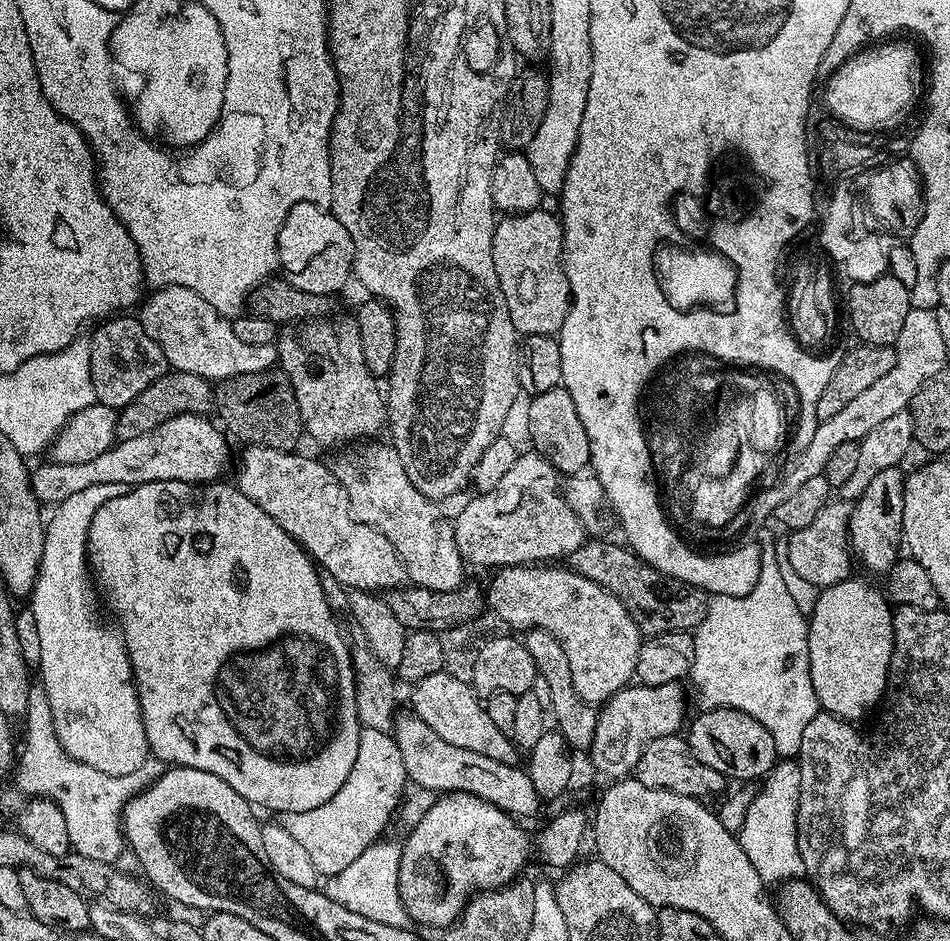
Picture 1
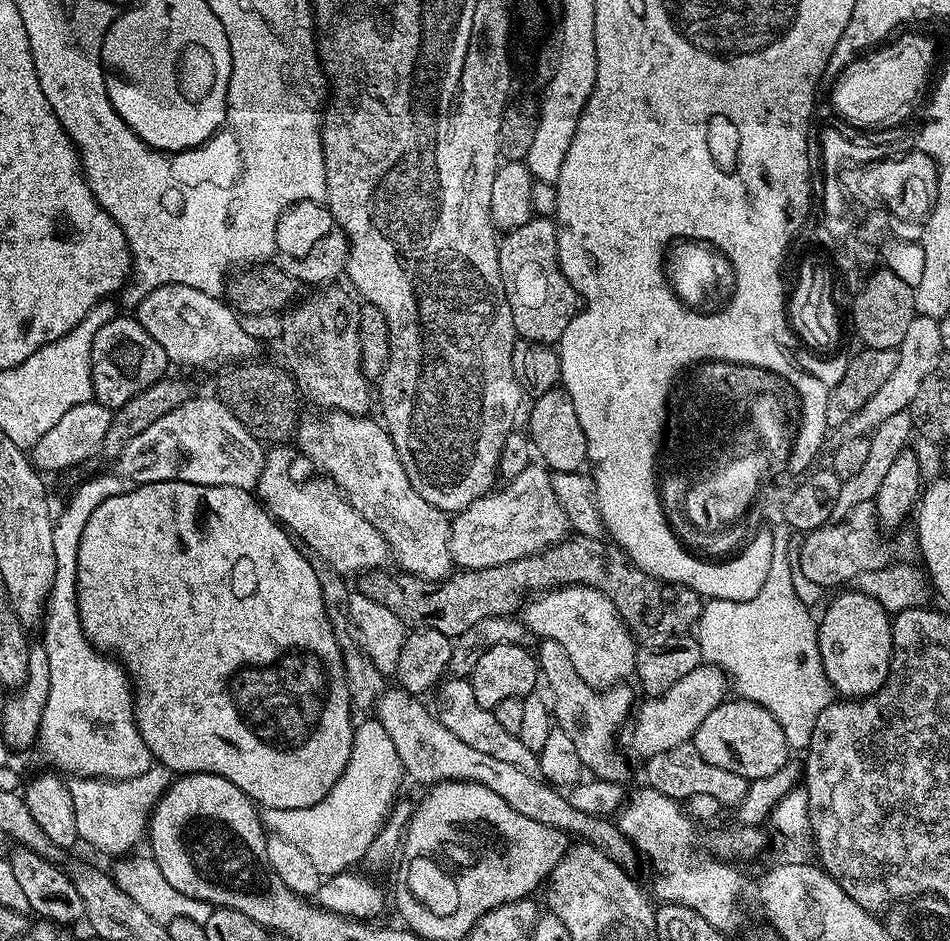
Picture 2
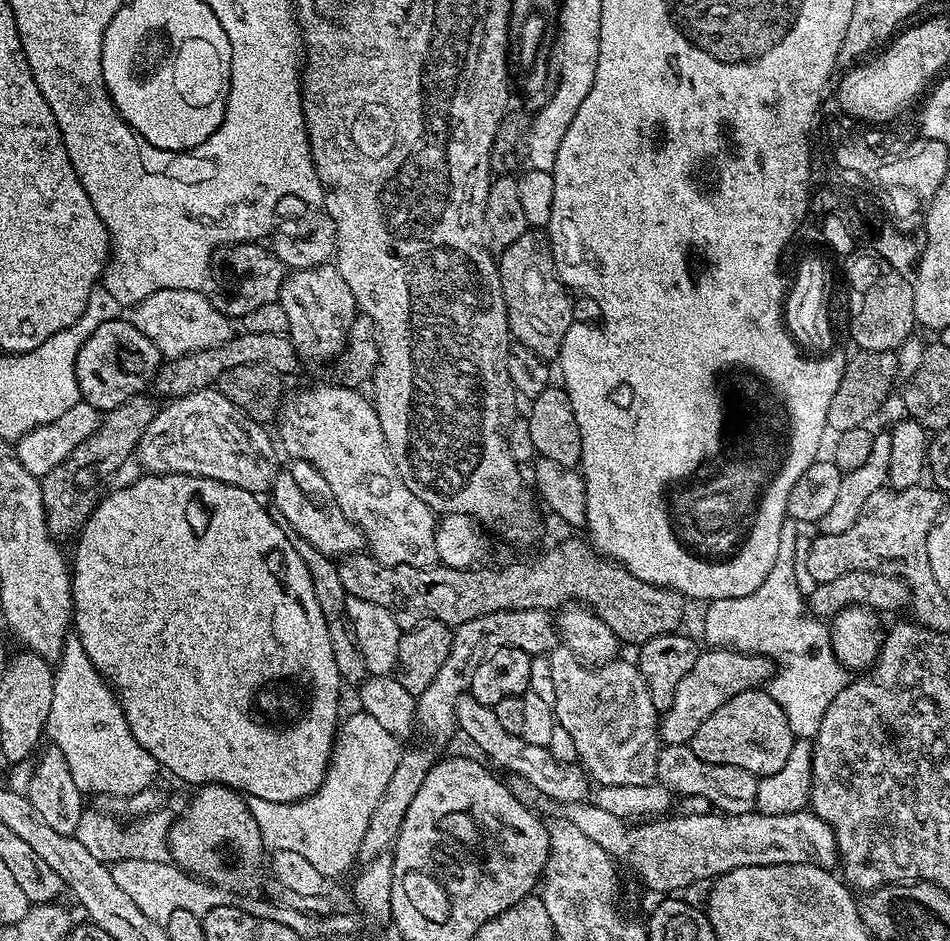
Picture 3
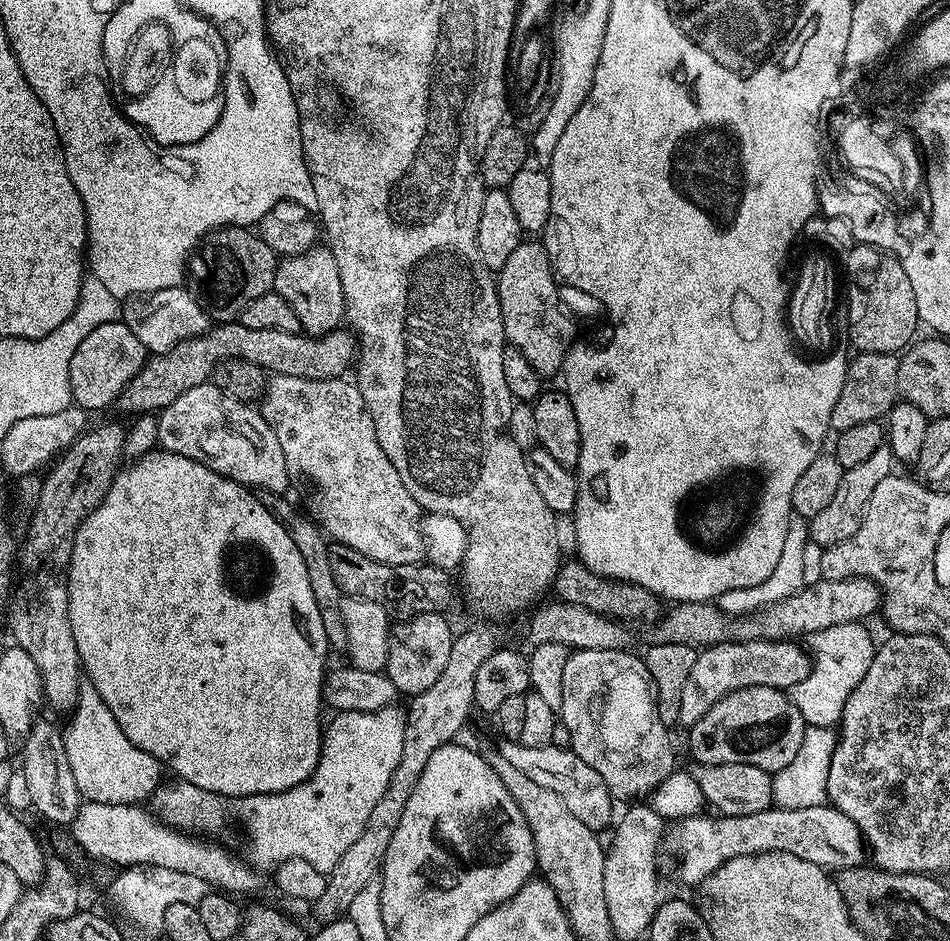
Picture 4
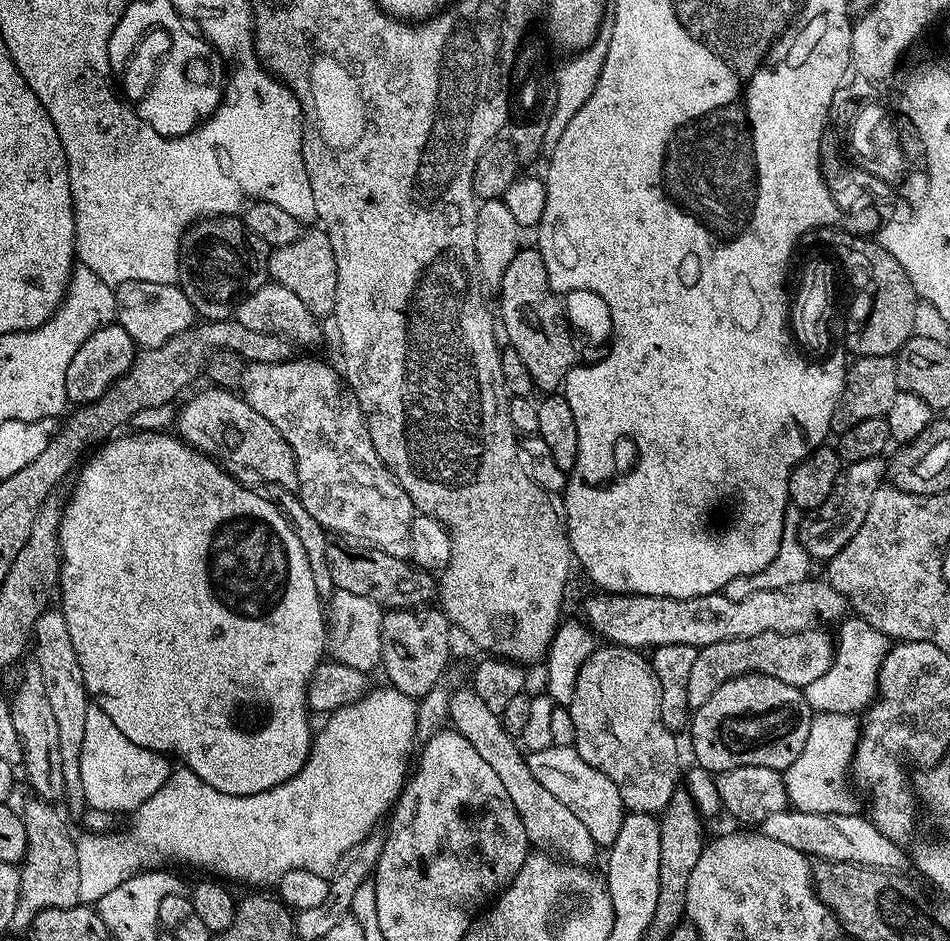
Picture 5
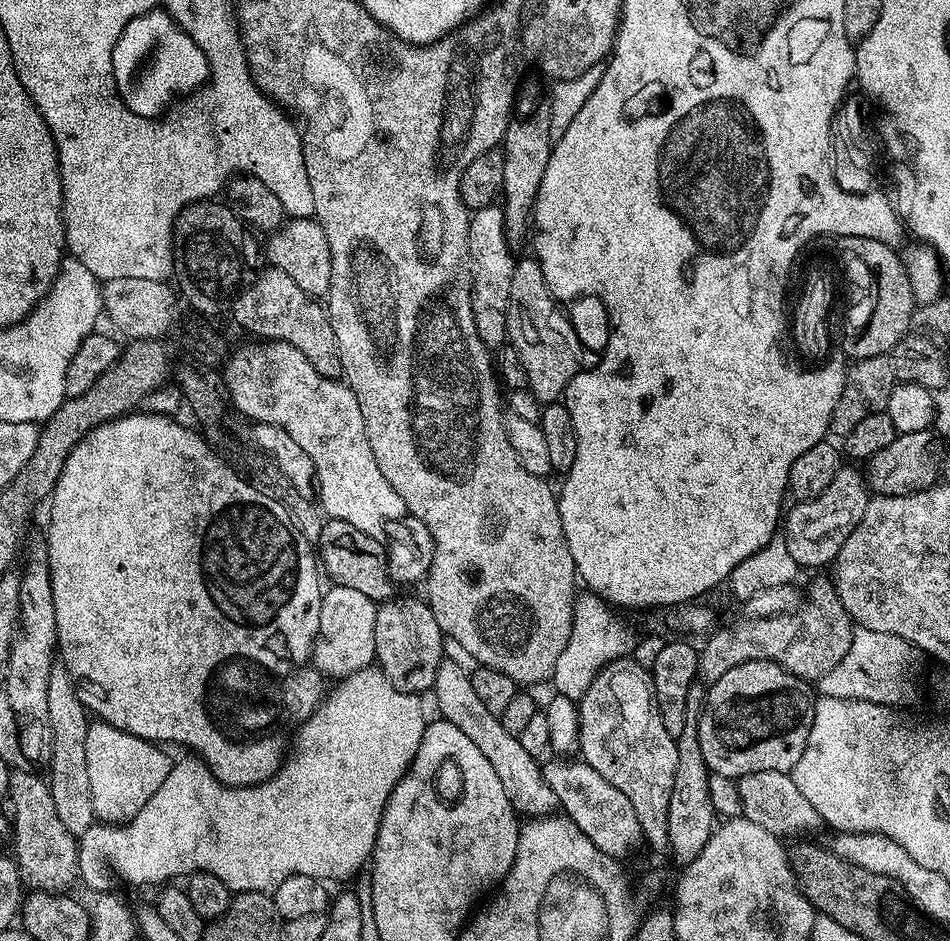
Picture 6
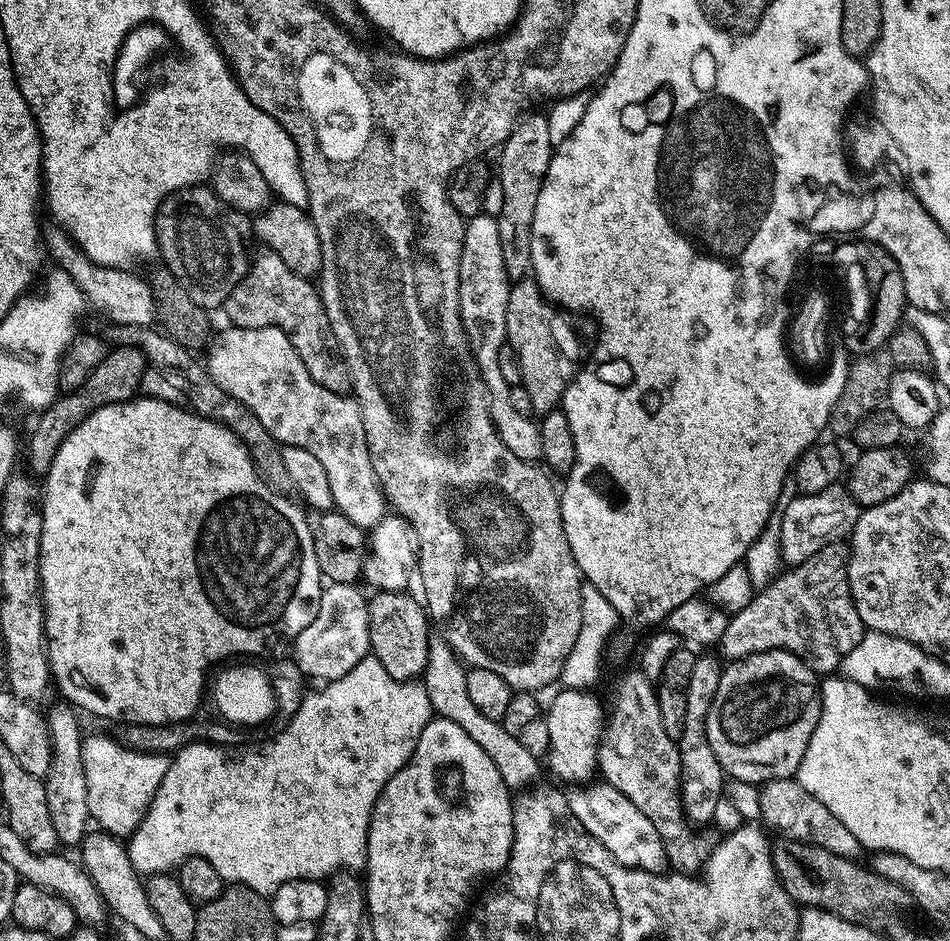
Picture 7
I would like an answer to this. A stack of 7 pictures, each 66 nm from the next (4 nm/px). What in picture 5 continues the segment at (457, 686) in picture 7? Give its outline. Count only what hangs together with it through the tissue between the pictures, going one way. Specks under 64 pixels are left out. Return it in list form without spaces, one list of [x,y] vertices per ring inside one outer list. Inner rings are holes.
[[[464,686],[451,693],[448,718],[451,727],[460,732],[462,738],[466,738],[466,742],[470,742],[470,746],[474,746],[479,756],[493,768],[494,774],[498,774],[506,795],[510,802],[514,802],[514,810],[518,810],[522,818],[529,845],[559,854],[565,861],[573,864],[591,865],[591,860],[598,852],[598,845],[594,838],[590,838],[590,830],[586,830],[586,826],[582,826],[582,822],[578,822],[578,818],[570,814],[570,809],[562,806],[562,802],[558,802],[558,798],[550,794],[550,790],[546,790],[546,786],[542,786],[538,778],[534,778],[534,774],[530,774],[530,766],[521,745],[513,736],[506,734],[499,715],[486,707],[486,702],[482,702],[482,698],[478,698],[471,687]]]

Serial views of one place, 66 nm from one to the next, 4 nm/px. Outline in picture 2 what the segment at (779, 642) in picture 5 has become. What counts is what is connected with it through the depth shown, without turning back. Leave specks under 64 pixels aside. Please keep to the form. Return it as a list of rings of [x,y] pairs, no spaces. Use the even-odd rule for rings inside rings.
[[[702,662],[686,678],[674,682],[670,690],[660,696],[645,699],[644,705],[635,713],[631,721],[632,733],[628,736],[628,748],[636,756],[647,758],[654,754],[662,754],[662,750],[674,750],[674,746],[689,743],[693,734],[702,726],[702,721],[710,715],[719,704],[724,703],[730,692],[730,681],[723,670],[715,664]]]

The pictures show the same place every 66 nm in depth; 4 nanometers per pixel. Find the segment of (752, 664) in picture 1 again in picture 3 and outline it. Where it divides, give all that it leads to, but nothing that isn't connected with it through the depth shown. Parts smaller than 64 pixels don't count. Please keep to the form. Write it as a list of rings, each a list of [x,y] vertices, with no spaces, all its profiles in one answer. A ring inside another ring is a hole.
[[[788,519],[786,536],[775,545],[778,562],[774,562],[774,570],[754,594],[714,600],[705,607],[708,609],[704,612],[704,636],[709,645],[731,646],[737,652],[753,652],[775,662],[778,667],[766,685],[767,692],[782,706],[793,737],[814,738],[830,702],[838,698],[850,676],[834,654],[829,625],[810,614],[806,597],[798,590],[794,578],[797,528],[796,521]]]

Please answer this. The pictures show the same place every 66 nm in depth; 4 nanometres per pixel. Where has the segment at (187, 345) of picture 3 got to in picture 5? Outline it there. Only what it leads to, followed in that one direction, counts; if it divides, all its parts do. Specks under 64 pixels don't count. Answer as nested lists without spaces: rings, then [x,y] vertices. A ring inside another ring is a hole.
[[[158,282],[122,284],[115,289],[115,293],[116,320],[141,349],[157,348],[170,342],[174,334],[188,331],[197,319],[196,310],[192,307],[190,298],[186,298],[184,291],[176,284]]]

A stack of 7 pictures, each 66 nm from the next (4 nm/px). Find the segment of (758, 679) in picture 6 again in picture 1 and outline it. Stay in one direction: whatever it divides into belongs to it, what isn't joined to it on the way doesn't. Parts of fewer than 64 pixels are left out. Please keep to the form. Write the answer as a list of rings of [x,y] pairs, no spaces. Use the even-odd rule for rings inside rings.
[[[710,708],[699,713],[701,716],[691,724],[686,732],[686,743],[698,762],[706,762],[713,770],[718,770],[729,781],[759,781],[771,772],[778,762],[778,753],[770,730],[750,714],[733,708]]]

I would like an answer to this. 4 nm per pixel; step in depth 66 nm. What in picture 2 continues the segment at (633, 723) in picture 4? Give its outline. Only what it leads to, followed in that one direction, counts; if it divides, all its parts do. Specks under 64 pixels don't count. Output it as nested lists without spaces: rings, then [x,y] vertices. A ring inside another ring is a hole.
[[[543,639],[539,644],[541,646],[536,650],[537,663],[541,668],[542,678],[550,682],[550,690],[554,690],[555,727],[561,728],[570,736],[583,767],[588,772],[592,771],[593,777],[619,781],[621,776],[620,760],[616,757],[616,731],[619,730],[620,723],[624,719],[627,721],[633,711],[632,692],[627,688],[629,685],[621,682],[613,688],[603,690],[586,686],[586,682],[582,682],[582,678],[573,670],[570,656],[558,642]]]

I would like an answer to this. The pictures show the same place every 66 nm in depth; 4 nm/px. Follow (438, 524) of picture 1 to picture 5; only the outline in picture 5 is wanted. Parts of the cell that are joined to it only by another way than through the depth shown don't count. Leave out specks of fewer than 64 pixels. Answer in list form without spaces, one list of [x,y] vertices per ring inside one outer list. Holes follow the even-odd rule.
[[[296,359],[249,363],[244,370],[242,395],[244,401],[258,410],[258,414],[262,414],[262,418],[266,418],[266,422],[270,422],[270,426],[274,426],[291,446],[296,456],[296,473],[300,478],[298,495],[302,506],[306,506],[306,510],[310,510],[314,519],[329,533],[363,542],[399,560],[408,560],[412,555],[414,509],[392,470],[378,458],[378,450],[374,450],[374,442],[370,442],[368,421],[364,419],[358,398],[337,369],[335,372],[320,360]]]

